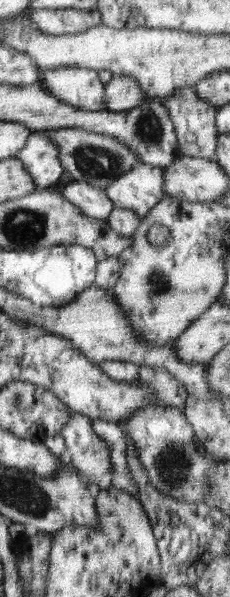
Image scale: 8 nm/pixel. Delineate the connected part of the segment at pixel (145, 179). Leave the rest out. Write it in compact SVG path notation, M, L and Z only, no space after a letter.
M140 163L129 170L123 176L116 178L107 188L106 195L113 201L115 208L129 208L140 217L144 217L163 197L163 183L165 170L163 167L155 167Z

